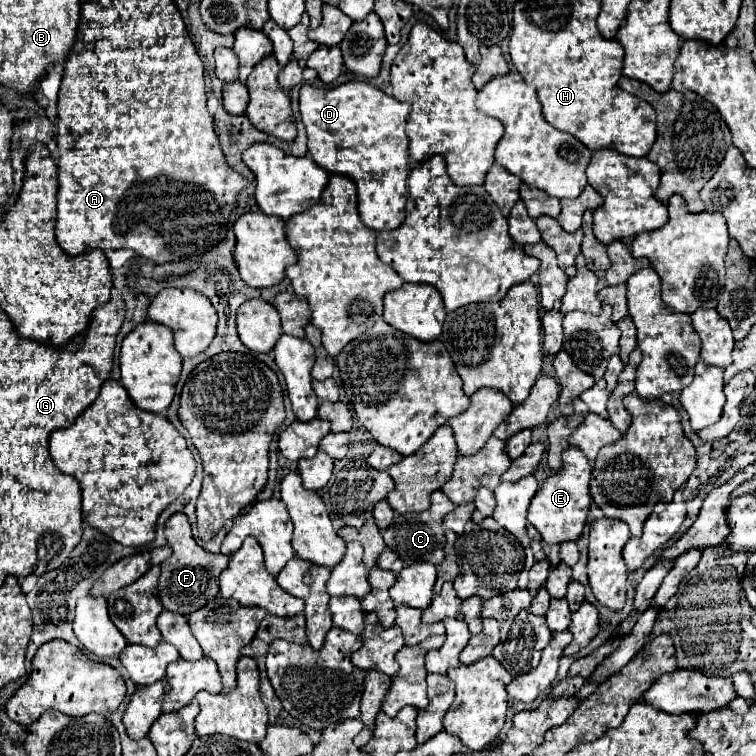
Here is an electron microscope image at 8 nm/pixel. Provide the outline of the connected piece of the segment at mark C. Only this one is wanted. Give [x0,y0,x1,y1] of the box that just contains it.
[383,490,455,566]

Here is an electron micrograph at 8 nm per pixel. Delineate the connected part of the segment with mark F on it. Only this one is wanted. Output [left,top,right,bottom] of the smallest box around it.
[159,514,229,616]

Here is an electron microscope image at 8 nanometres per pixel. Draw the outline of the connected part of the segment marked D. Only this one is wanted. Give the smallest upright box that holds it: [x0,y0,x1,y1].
[299,82,411,230]

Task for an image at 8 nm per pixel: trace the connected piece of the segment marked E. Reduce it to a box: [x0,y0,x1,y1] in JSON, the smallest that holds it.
[529,446,591,544]

